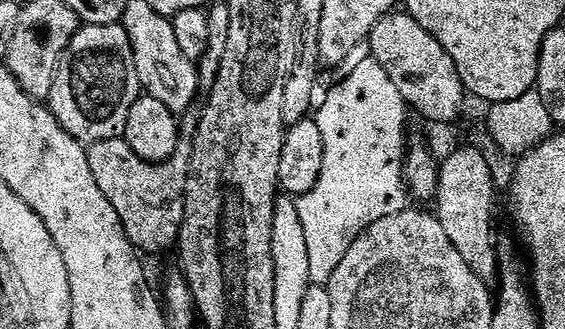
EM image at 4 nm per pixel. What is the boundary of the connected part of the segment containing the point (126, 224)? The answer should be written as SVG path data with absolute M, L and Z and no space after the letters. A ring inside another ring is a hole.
M123 138L98 140L87 148L89 170L93 170L93 178L97 178L101 194L105 194L113 210L117 210L117 218L121 218L121 226L136 249L144 253L163 252L178 245L192 147L190 139L180 139L175 153L160 164L141 159Z

